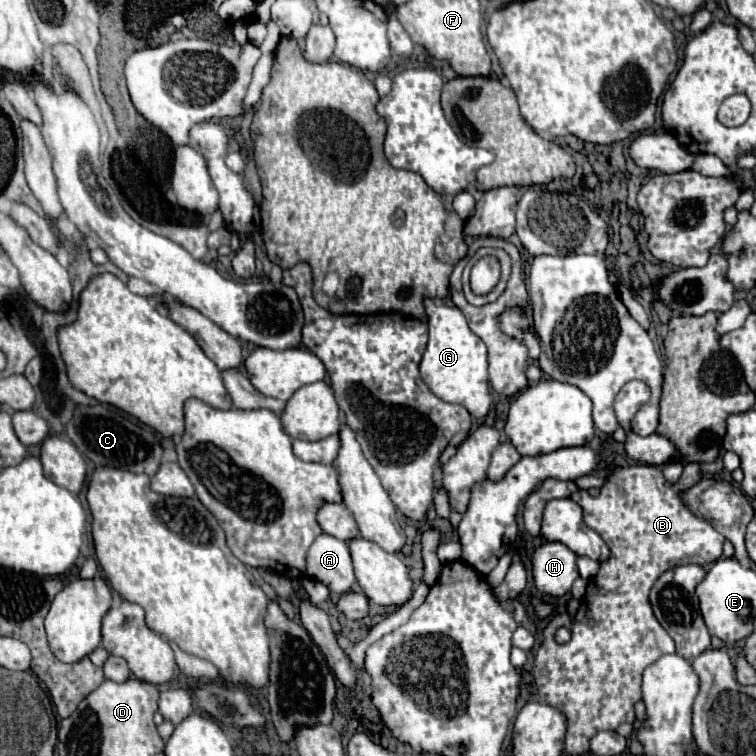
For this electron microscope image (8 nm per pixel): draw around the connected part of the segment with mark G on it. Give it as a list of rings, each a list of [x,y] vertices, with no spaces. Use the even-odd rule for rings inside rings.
[[[426,299],[424,307],[430,327],[428,347],[420,361],[420,375],[424,383],[442,401],[464,405],[470,411],[470,415],[484,417],[492,403],[488,393],[488,361],[484,341],[470,331],[458,307],[442,305],[432,299]]]

